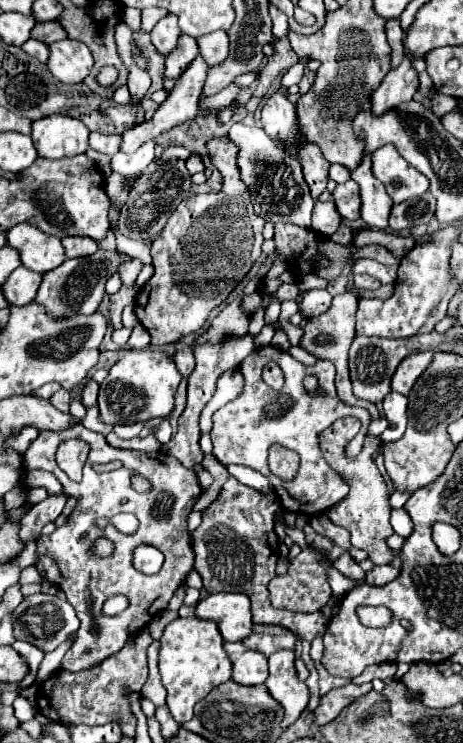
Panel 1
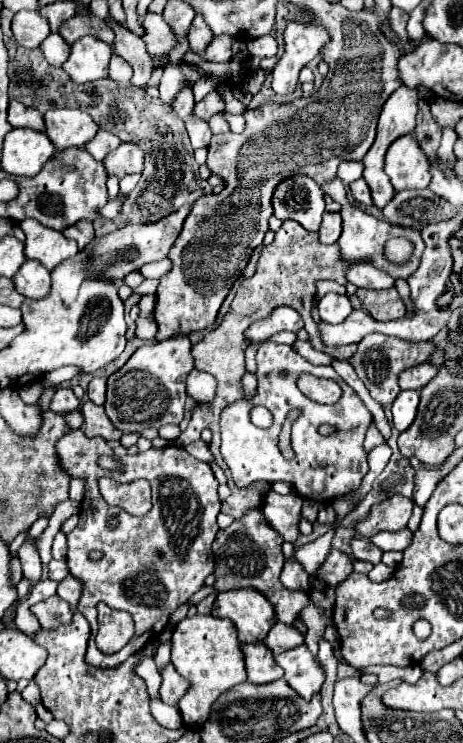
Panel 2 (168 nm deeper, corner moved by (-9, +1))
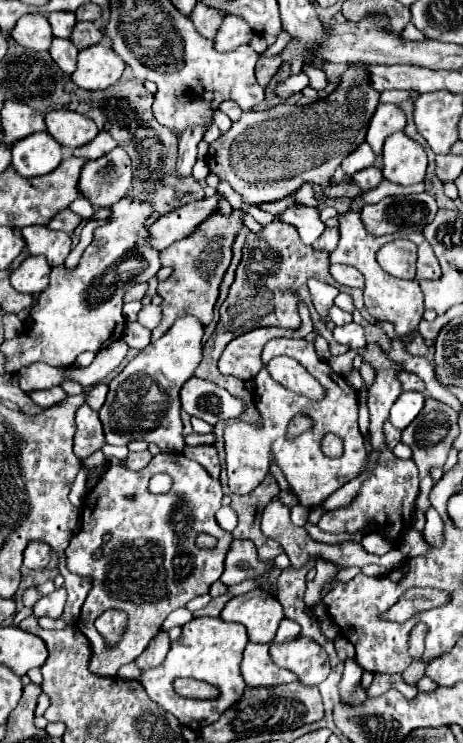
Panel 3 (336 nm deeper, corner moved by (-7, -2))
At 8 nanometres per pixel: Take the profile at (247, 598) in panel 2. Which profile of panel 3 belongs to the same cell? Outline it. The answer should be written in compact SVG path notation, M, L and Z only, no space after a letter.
M254 589L246 595L230 599L220 617L224 621L242 623L248 629L252 643L272 643L278 625L284 619L284 609L272 593Z

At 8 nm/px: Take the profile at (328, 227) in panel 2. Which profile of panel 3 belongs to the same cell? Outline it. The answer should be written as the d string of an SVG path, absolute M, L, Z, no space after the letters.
M326 229L316 241L314 241L314 249L322 249L322 251L328 251L328 253L332 253L334 249L336 249L336 245L338 245L338 239L340 239L340 233L338 233L338 229Z

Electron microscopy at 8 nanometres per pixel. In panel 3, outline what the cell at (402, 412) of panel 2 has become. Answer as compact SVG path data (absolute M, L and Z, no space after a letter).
M402 393L390 411L390 421L398 429L406 429L422 411L426 397L422 393Z

